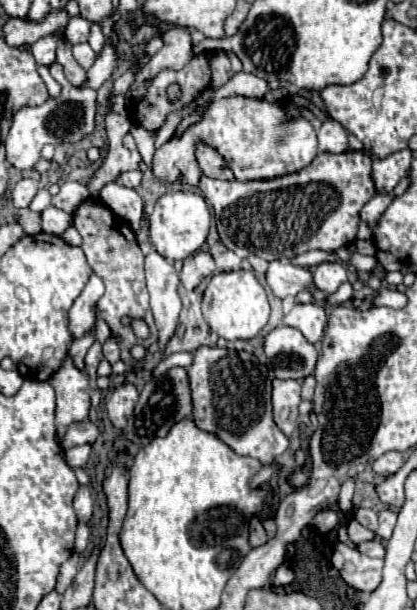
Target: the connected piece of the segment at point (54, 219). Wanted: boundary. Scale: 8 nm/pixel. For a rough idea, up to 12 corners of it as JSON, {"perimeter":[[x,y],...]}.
{"perimeter":[[54,206],[42,212],[42,232],[60,236],[72,214]]}

